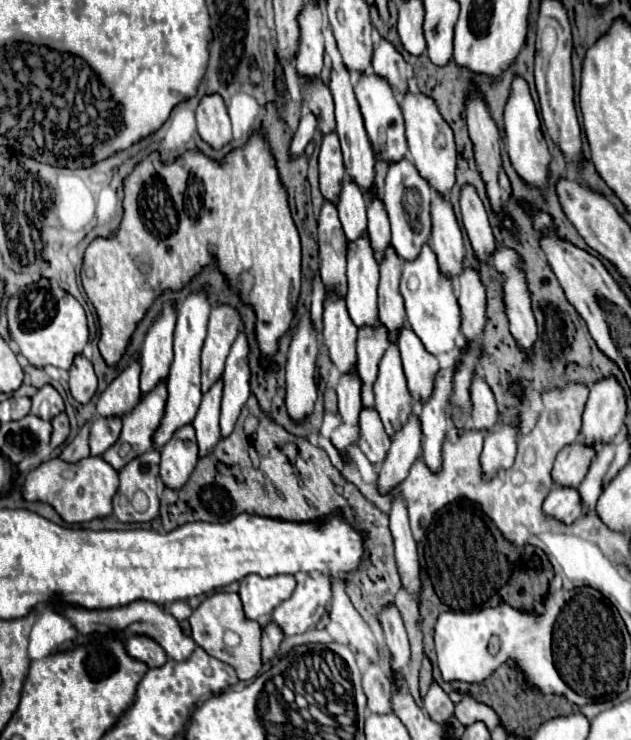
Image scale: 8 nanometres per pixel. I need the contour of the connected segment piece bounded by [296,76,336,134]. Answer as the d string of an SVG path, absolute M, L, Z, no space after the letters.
M298 76L296 80L298 80L300 96L306 108L318 116L318 130L322 134L332 132L336 126L336 120L334 120L334 102L332 102L330 88L322 80L316 80L316 78Z

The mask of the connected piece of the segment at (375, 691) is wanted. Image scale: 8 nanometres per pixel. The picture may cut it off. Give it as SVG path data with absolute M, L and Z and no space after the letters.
M368 664L366 672L362 676L362 686L364 686L364 694L368 698L370 712L378 712L378 714L392 712L390 682L388 682L382 666Z

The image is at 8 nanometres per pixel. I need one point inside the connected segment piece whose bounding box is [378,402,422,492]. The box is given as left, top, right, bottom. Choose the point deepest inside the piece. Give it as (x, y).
(405, 445)

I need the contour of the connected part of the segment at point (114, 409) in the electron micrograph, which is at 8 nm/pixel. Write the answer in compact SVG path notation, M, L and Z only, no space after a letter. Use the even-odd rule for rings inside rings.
M134 354L130 364L106 386L100 394L96 410L100 416L124 416L140 398L140 354Z

